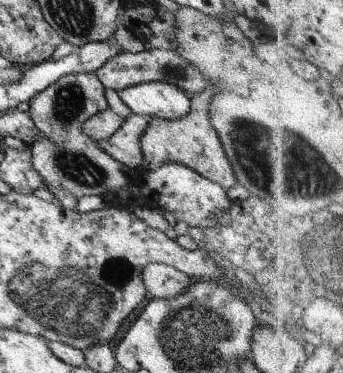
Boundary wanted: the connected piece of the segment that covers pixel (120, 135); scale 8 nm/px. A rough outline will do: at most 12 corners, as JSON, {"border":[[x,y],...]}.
{"border":[[130,114],[96,146],[128,169],[140,163],[146,117]]}

